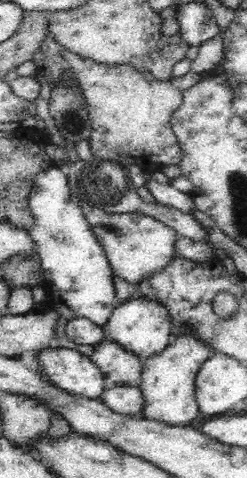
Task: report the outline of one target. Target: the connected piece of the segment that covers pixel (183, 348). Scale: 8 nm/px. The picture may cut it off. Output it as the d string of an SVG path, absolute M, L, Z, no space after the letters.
M187 330L179 336L174 336L170 343L159 352L143 362L142 384L145 406L139 414L149 419L159 419L173 426L187 426L193 418L199 415L199 403L196 399L196 377L201 366L209 360L216 350L204 338Z

